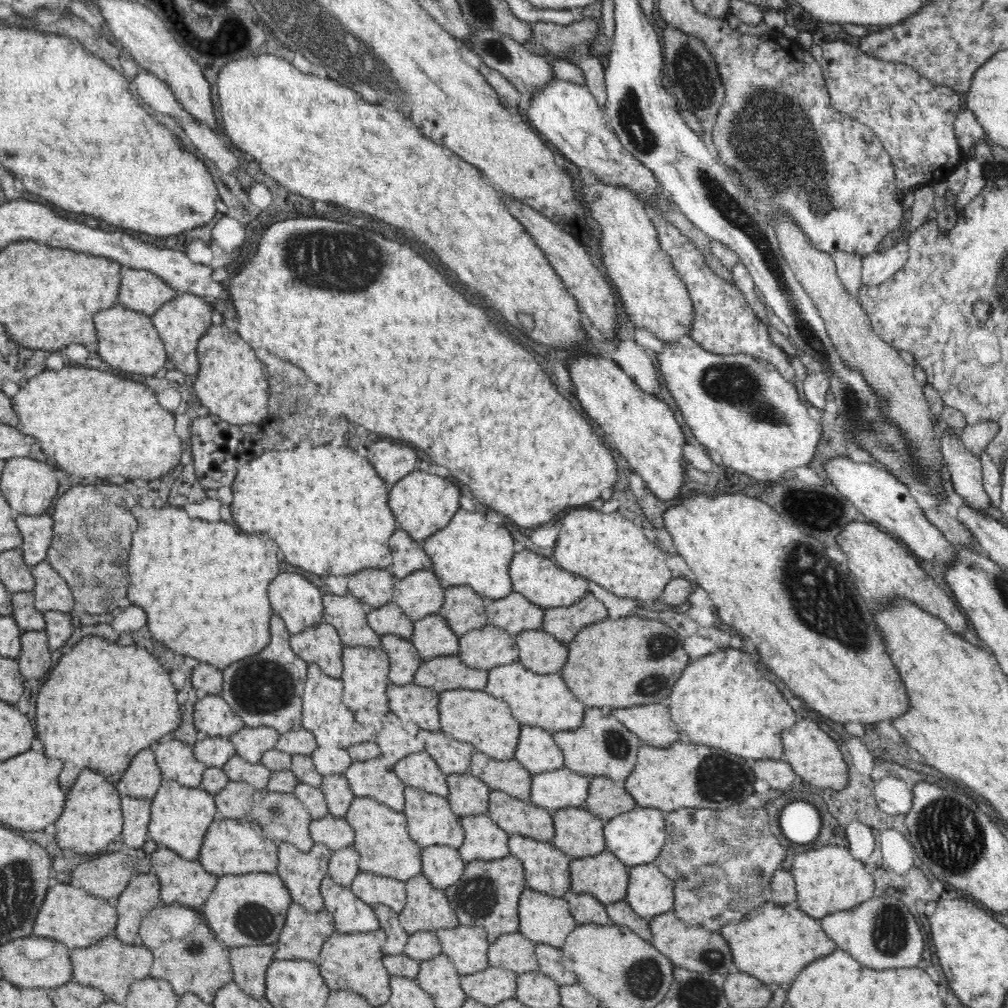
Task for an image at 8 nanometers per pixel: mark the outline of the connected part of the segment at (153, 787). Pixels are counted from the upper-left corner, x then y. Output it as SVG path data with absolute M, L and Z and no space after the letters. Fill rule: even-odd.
M151 748L140 750L136 758L128 764L122 778L114 785L121 796L147 798L152 800L160 788L162 771L156 764L156 757Z

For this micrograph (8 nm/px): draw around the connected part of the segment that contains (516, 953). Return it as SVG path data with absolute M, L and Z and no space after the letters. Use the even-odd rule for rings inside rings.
M520 932L502 934L489 946L489 966L510 970L516 974L537 972L539 962L536 944Z

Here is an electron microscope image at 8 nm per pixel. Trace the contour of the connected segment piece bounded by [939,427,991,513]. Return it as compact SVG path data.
M954 427L941 430L940 439L943 464L948 467L954 491L962 497L966 505L986 513L991 499L983 486L980 458L964 447L960 431Z

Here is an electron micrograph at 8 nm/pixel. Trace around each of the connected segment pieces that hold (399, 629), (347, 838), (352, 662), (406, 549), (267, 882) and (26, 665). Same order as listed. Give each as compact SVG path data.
M394 602L372 609L366 614L366 620L381 637L388 634L410 639L414 632L414 621Z
M330 813L310 822L310 836L315 843L325 844L331 851L353 846L354 829L344 817Z
M344 647L342 650L342 676L341 681L344 683L344 692L342 692L342 701L352 710L366 708L372 712L390 712L388 705L388 695L386 688L389 682L390 659L388 653L382 648L370 647Z
M399 529L388 540L392 553L392 564L388 570L397 580L406 578L414 570L431 570L432 559L424 552L422 544Z
M250 873L218 877L212 894L199 910L217 939L230 948L263 946L278 943L292 903L290 891L278 874Z
M22 631L22 650L18 656L18 667L25 680L40 683L52 670L52 656L45 631Z

